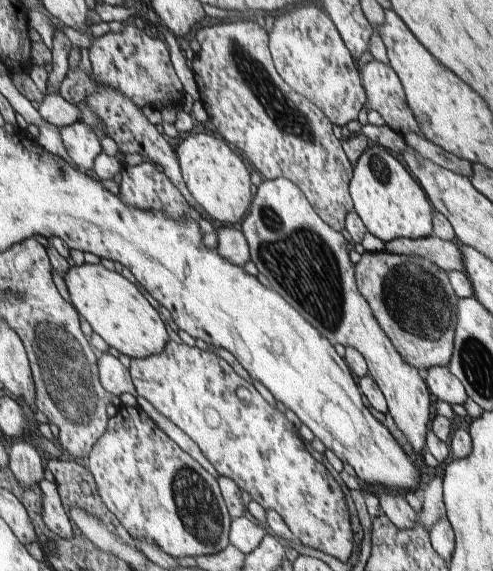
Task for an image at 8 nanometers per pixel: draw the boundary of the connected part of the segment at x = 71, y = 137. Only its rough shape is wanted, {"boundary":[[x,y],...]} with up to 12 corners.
{"boundary":[[80,121],[60,129],[71,160],[84,172],[103,152],[97,132]]}

